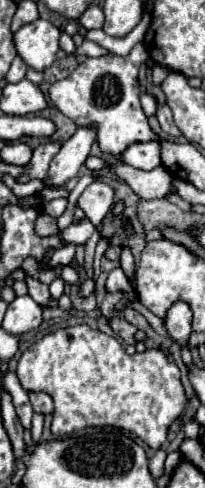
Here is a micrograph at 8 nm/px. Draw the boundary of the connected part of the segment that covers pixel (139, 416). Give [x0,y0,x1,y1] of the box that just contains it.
[16,326,186,450]

